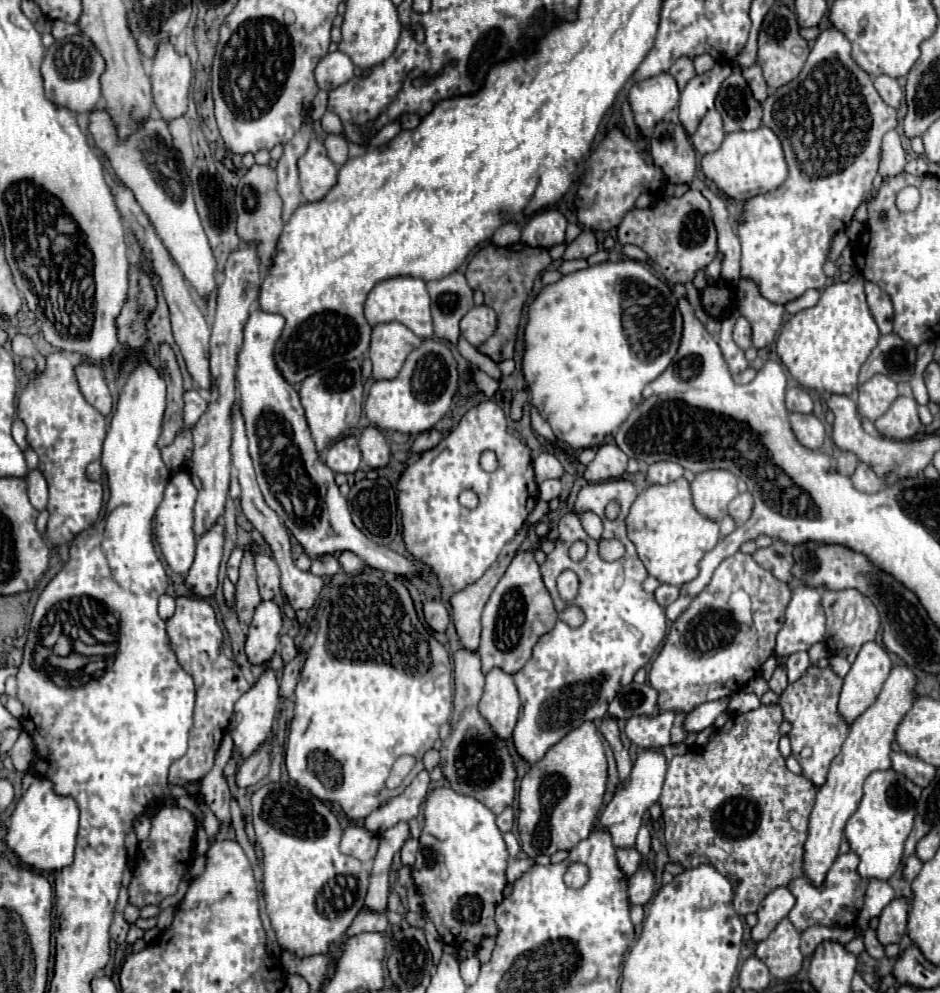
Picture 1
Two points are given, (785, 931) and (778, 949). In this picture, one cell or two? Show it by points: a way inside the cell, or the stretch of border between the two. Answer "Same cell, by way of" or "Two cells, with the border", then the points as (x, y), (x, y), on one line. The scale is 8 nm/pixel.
Same cell, by way of (782, 943)

